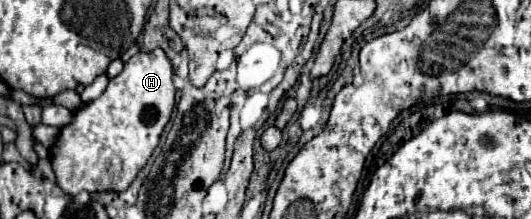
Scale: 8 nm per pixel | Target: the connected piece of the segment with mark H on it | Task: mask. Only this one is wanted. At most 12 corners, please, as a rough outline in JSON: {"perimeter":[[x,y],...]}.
{"perimeter":[[161,49],[133,55],[49,149],[67,195],[125,191],[175,107]]}

